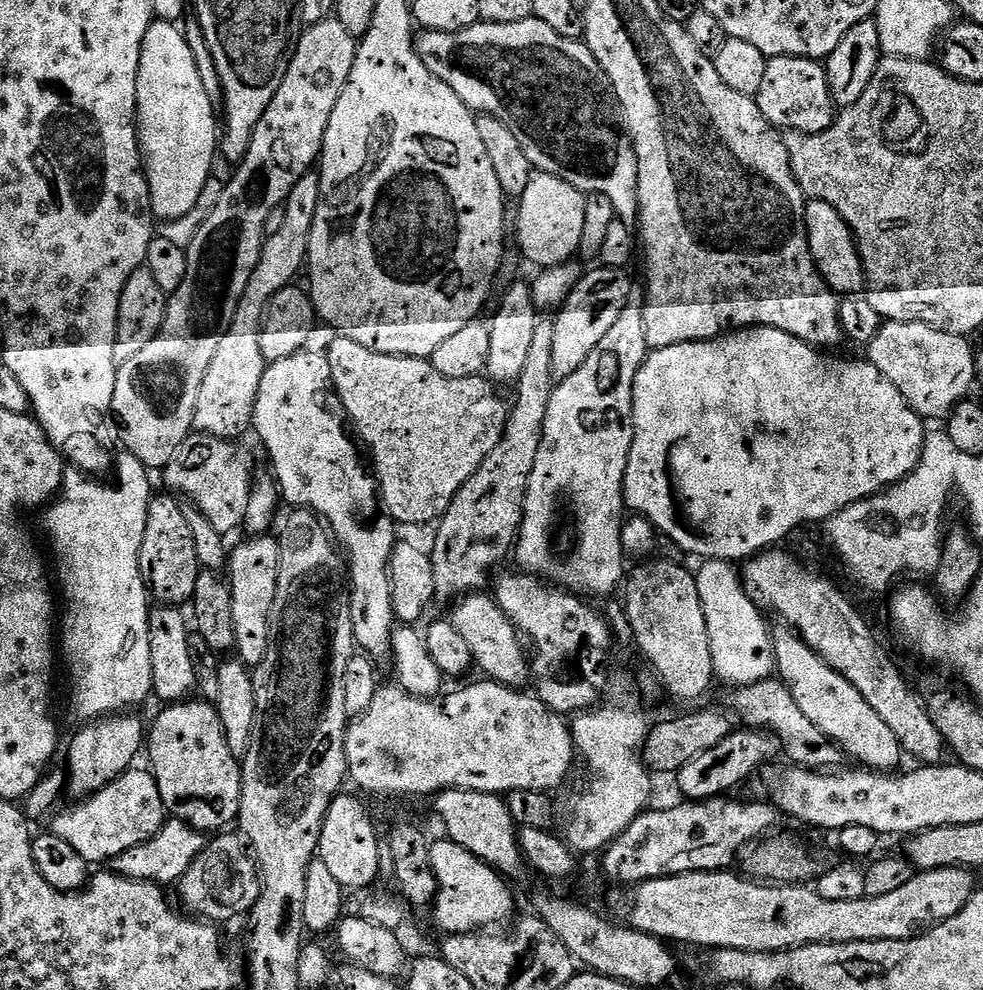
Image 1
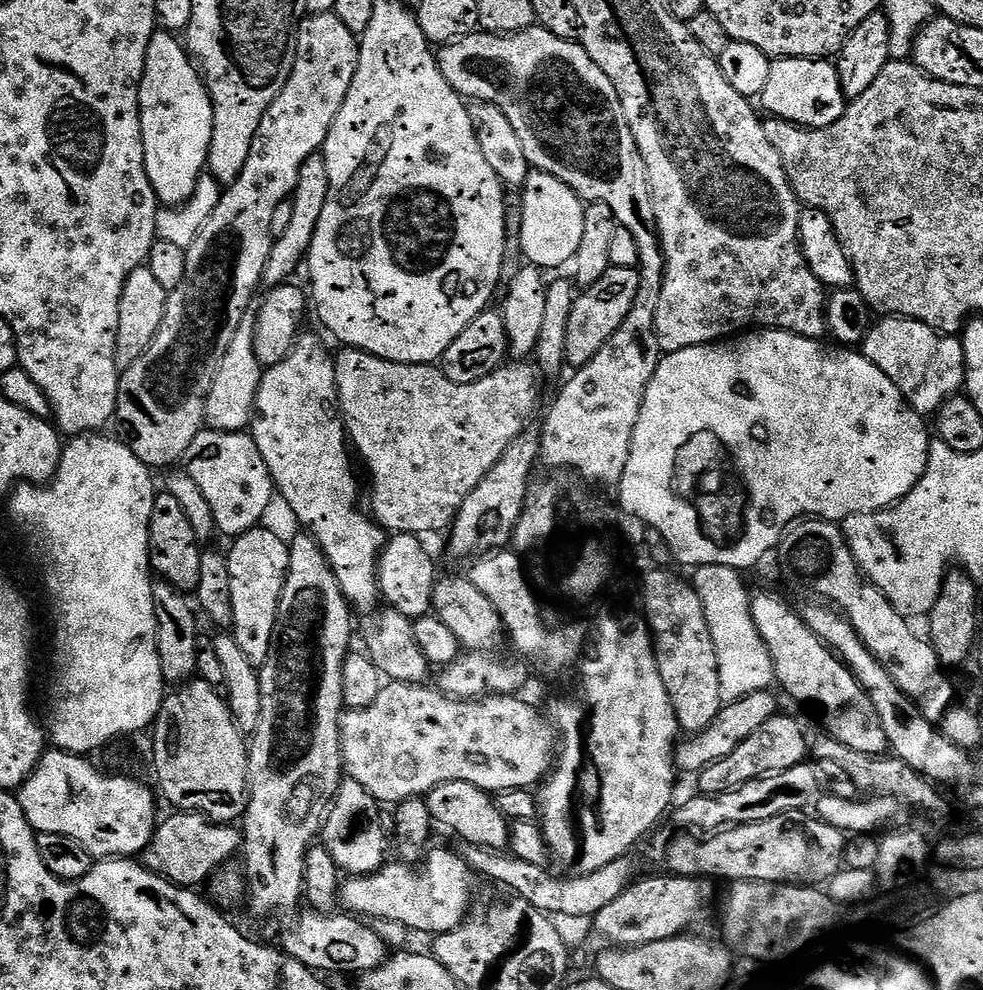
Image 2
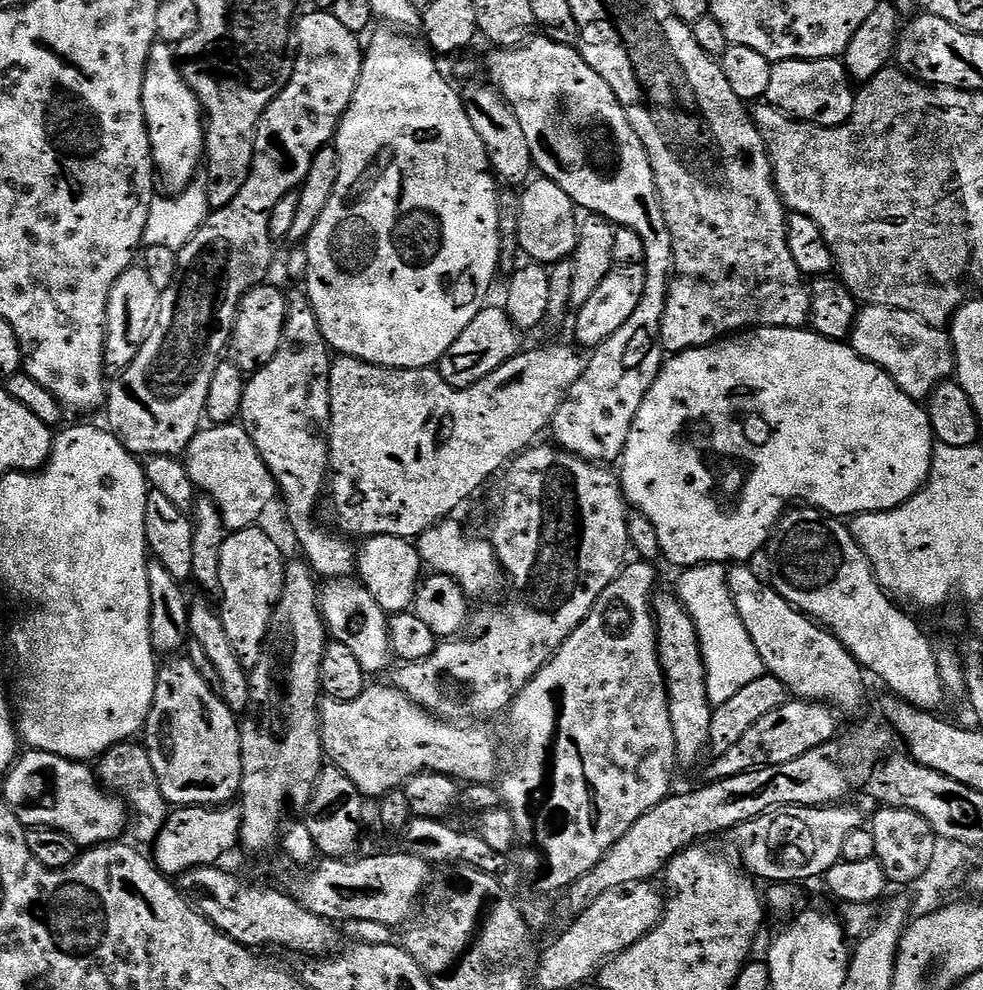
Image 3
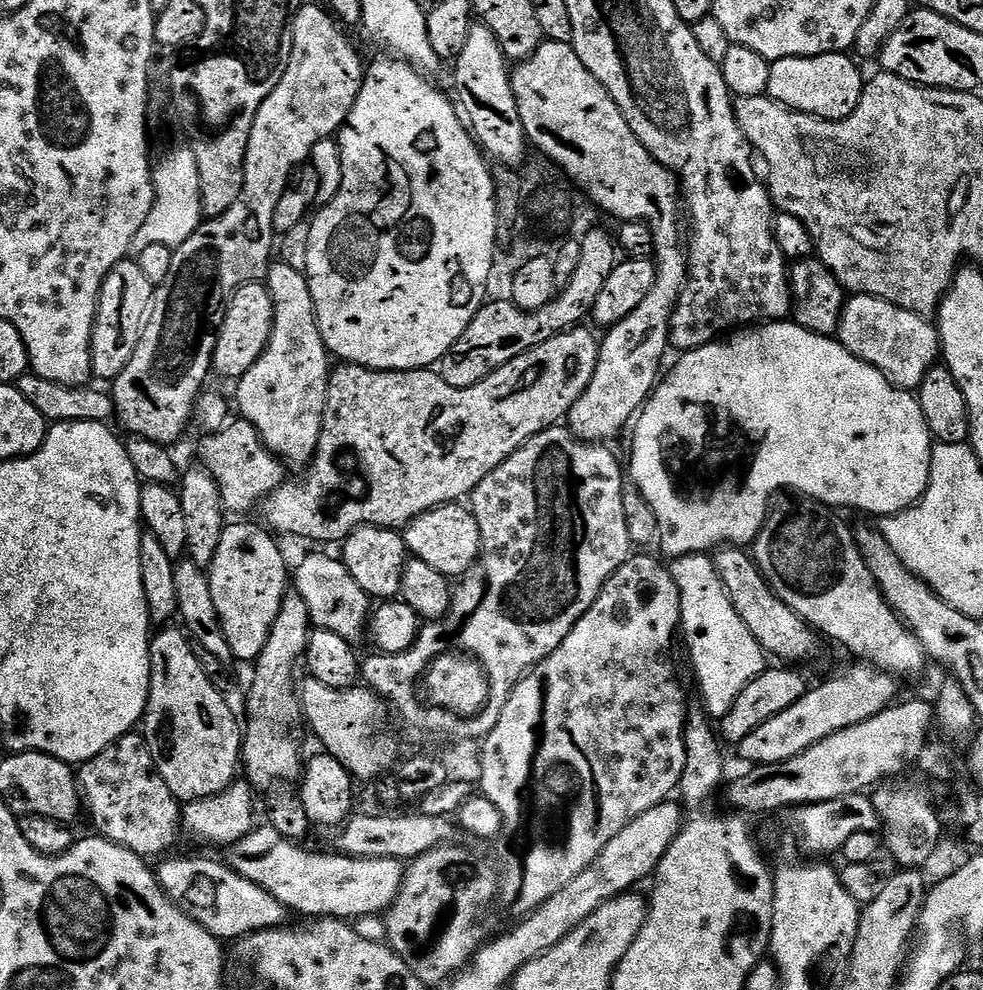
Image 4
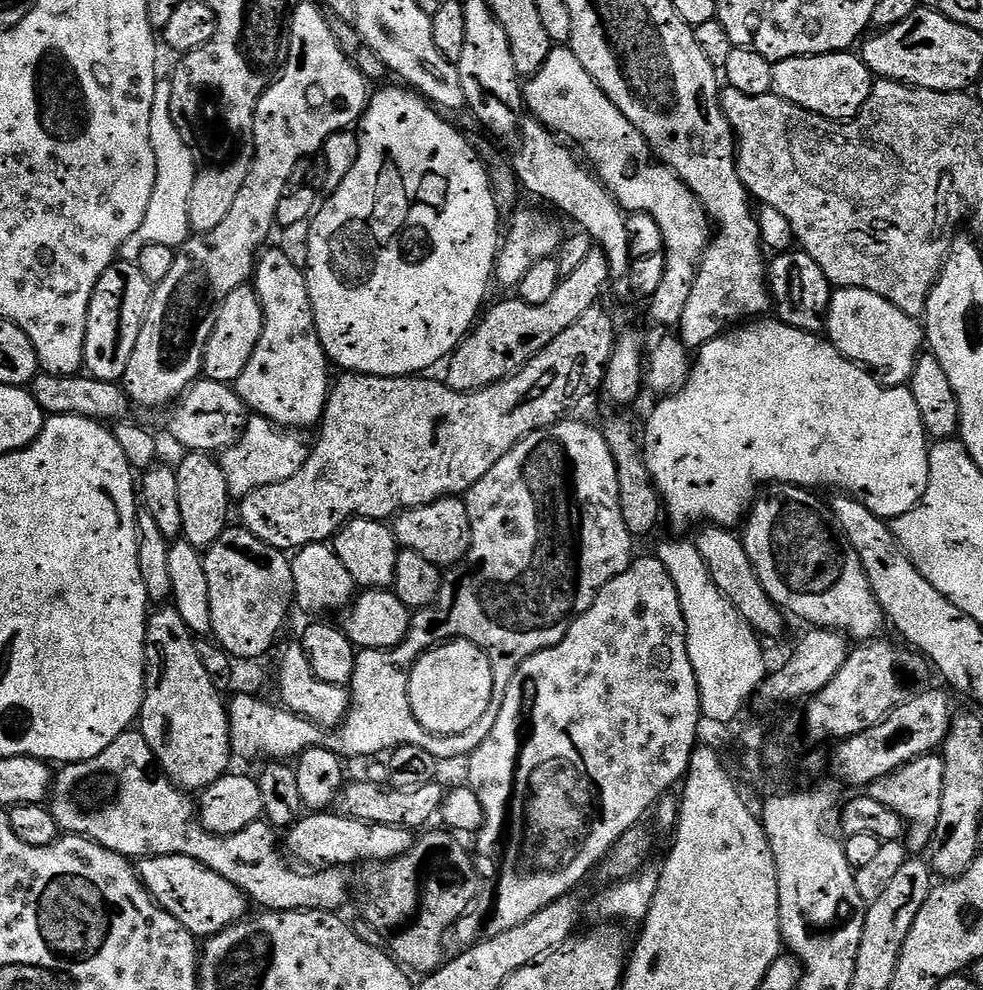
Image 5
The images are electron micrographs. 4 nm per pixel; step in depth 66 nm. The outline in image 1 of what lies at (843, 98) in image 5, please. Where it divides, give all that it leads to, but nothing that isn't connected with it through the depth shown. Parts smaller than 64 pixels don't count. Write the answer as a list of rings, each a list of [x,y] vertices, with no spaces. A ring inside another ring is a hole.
[[[774,56],[766,66],[766,74],[762,77],[762,90],[754,97],[762,114],[777,130],[793,132],[821,132],[832,125],[838,115],[836,103],[832,101],[828,85],[828,70],[821,61],[808,60],[805,56]]]

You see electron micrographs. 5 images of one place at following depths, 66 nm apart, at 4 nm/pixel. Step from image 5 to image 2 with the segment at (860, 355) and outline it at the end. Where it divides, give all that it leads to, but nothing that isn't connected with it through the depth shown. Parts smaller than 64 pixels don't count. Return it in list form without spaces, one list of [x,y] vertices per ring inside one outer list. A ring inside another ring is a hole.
[[[889,315],[877,319],[864,338],[862,351],[866,359],[898,386],[904,401],[921,414],[935,414],[942,402],[964,388],[964,351],[959,339],[937,332],[920,320]]]

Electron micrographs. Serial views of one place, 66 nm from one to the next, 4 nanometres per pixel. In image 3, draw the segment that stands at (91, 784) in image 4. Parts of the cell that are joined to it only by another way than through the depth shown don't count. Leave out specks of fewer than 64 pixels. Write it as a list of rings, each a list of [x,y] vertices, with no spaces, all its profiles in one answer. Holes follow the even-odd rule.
[[[125,742],[115,744],[109,748],[103,756],[99,757],[98,780],[105,789],[119,794],[126,801],[131,819],[136,824],[136,836],[144,846],[151,845],[157,834],[164,829],[164,823],[168,821],[170,805],[165,800],[162,790],[156,784],[156,775],[150,766],[148,749],[140,742]]]

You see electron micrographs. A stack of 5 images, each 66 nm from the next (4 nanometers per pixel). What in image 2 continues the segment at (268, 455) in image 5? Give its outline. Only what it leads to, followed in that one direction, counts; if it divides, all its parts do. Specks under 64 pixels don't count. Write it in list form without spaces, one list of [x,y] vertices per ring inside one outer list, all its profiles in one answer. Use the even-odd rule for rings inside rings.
[[[201,430],[186,446],[182,461],[183,471],[188,472],[206,502],[210,502],[217,533],[235,538],[257,527],[274,500],[272,475],[258,454],[258,446],[247,431],[214,432]]]

